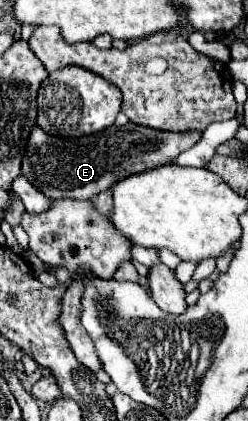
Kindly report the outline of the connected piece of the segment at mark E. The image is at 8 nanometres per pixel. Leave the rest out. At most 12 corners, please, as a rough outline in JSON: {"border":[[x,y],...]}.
{"border":[[127,123],[77,139],[35,125],[21,173],[51,199],[93,199],[173,163],[201,131]]}

